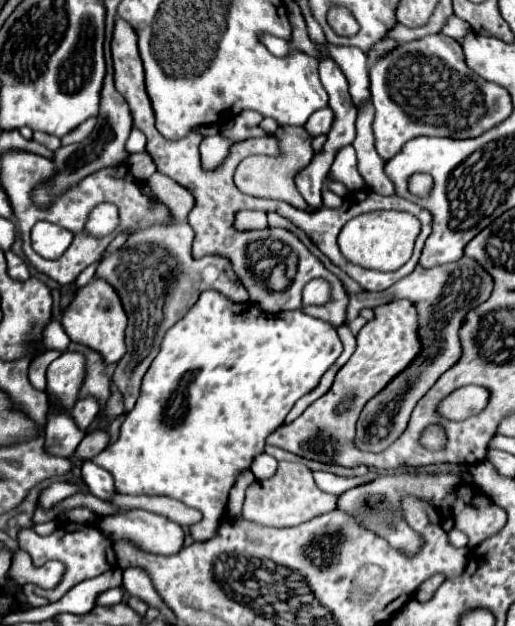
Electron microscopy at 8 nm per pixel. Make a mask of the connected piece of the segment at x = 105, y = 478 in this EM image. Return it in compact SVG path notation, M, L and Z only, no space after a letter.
M84 462L82 464L82 478L88 486L88 490L98 496L100 500L110 500L112 496L116 496L116 486L114 486L114 478L108 470L96 466L94 462Z

